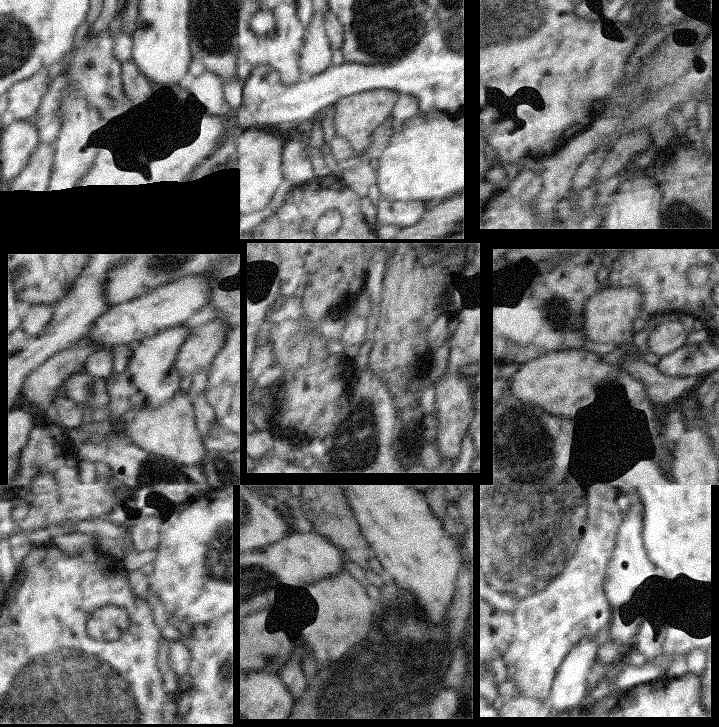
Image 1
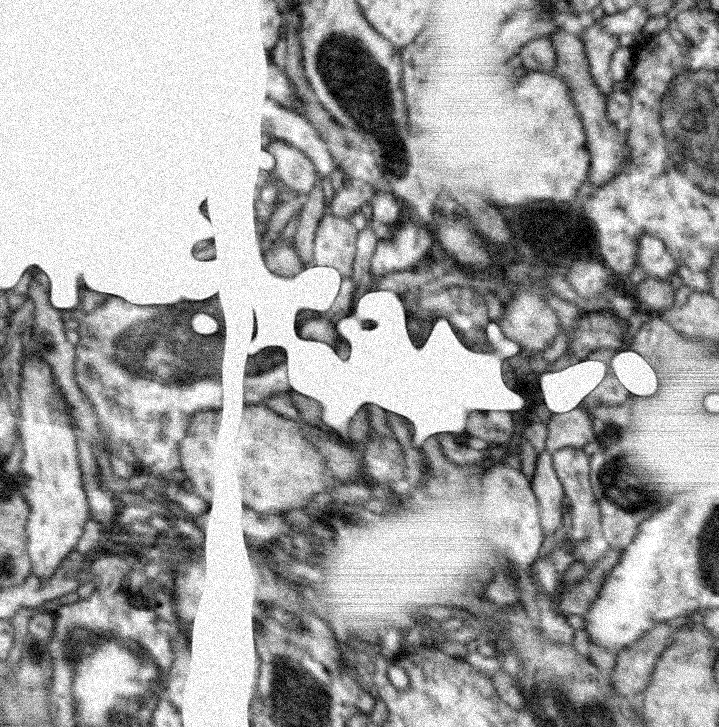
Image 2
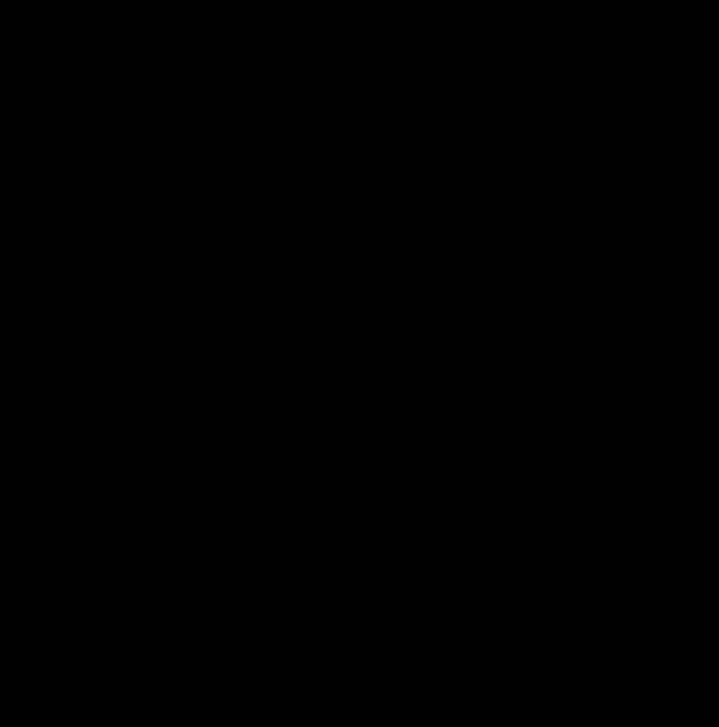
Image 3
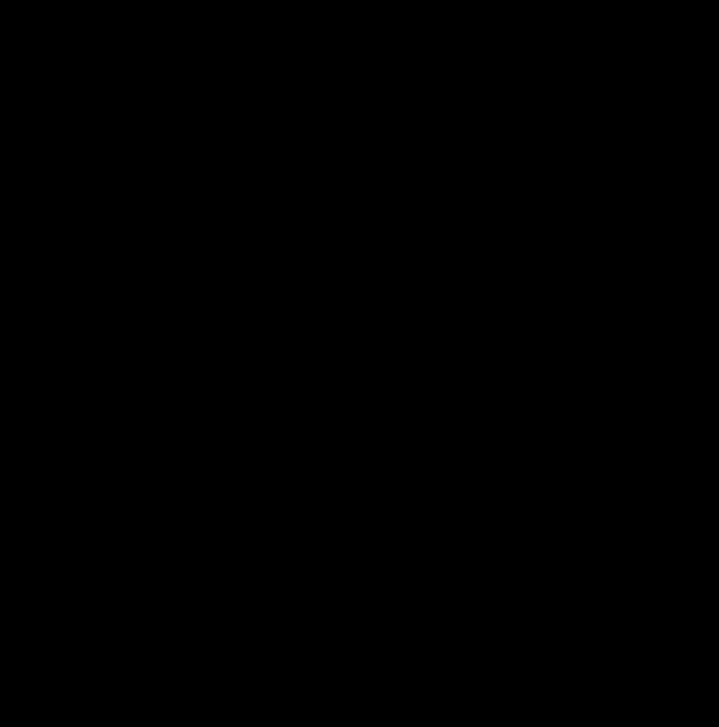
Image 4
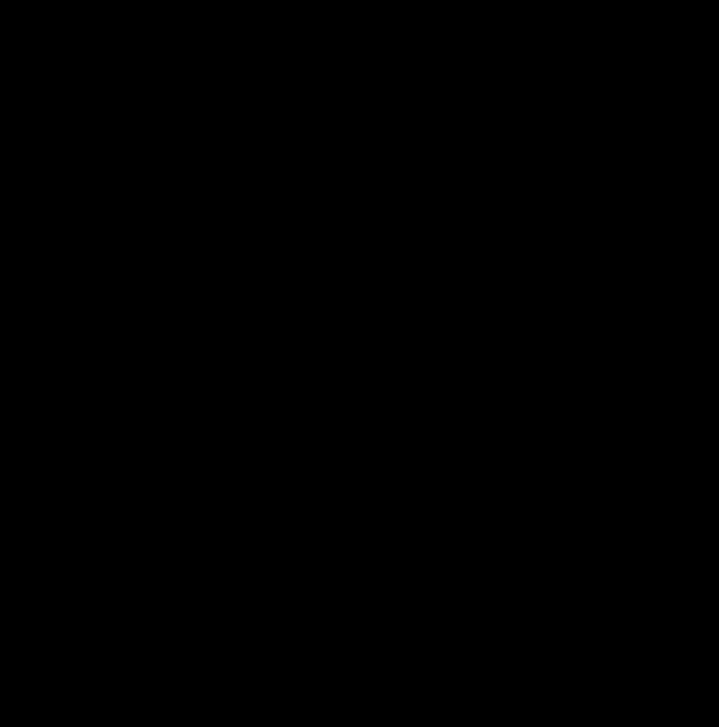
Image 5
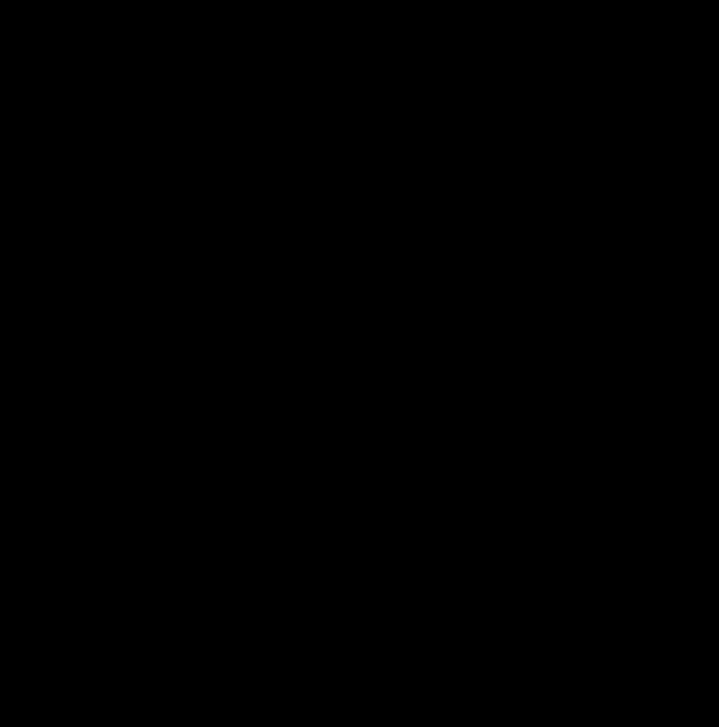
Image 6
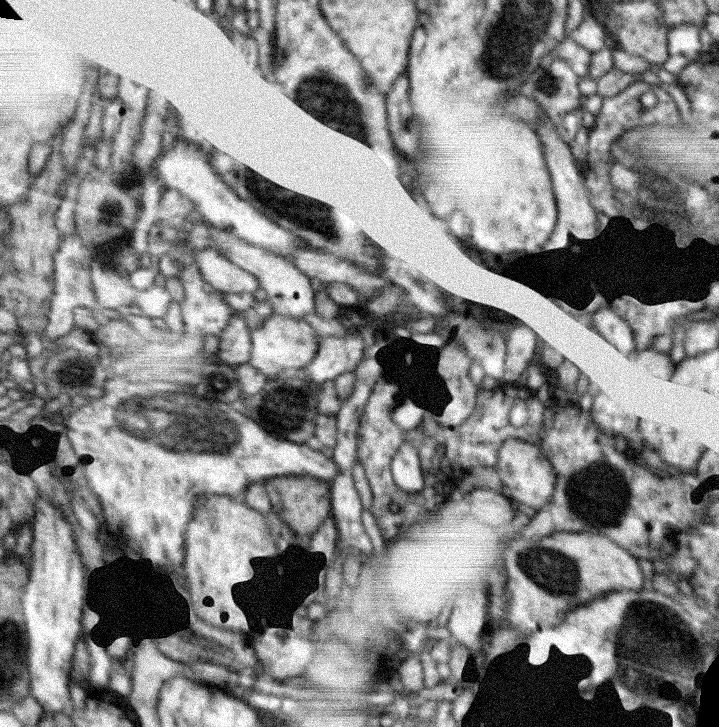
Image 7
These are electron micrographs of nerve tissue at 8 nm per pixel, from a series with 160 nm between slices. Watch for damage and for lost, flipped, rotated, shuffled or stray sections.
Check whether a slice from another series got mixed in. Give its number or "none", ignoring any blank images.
none

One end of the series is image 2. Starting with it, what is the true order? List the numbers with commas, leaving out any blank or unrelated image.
2, 7, 1

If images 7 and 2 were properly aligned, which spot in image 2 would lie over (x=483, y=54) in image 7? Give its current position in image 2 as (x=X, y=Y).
(x=506, y=12)

